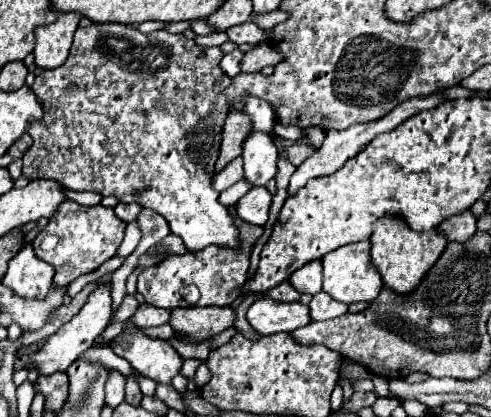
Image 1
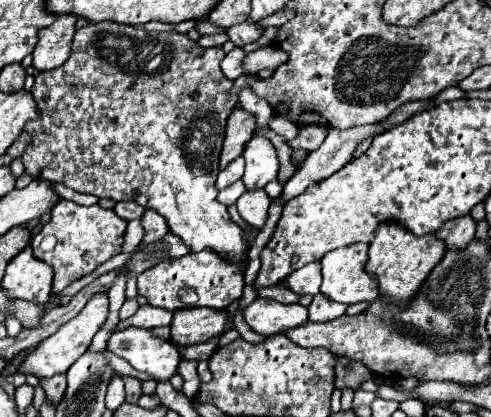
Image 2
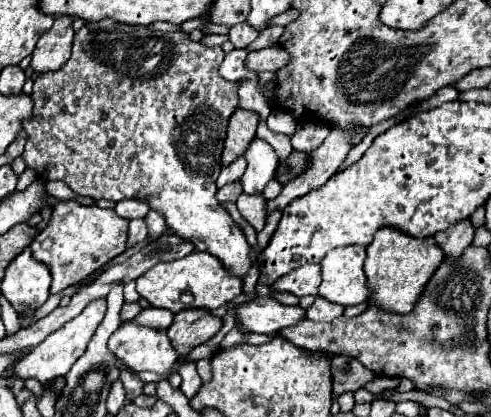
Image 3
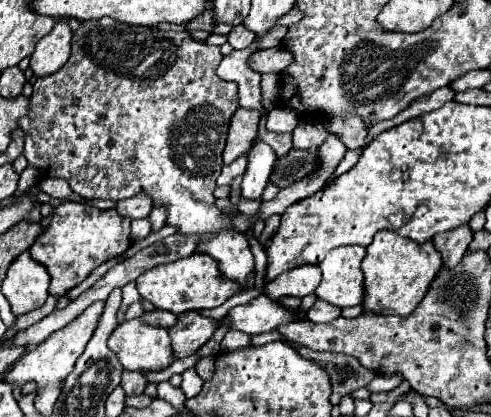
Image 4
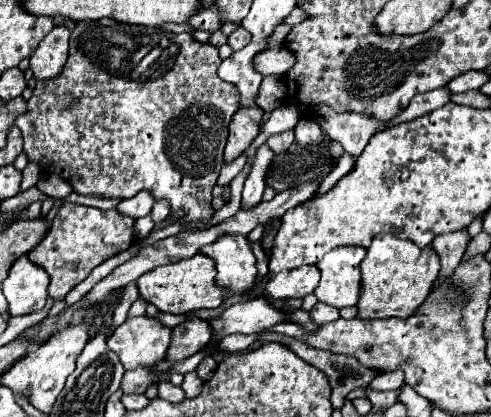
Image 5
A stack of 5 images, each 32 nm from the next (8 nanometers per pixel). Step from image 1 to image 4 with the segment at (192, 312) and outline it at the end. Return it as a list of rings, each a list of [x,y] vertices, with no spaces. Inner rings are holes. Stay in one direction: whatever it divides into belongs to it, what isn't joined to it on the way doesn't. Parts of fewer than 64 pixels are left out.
[[[184,312],[178,316],[178,322],[168,330],[170,340],[172,340],[172,350],[176,350],[176,358],[186,358],[190,354],[194,354],[202,344],[206,344],[212,334],[218,330],[218,320],[214,318],[206,318],[200,312]]]

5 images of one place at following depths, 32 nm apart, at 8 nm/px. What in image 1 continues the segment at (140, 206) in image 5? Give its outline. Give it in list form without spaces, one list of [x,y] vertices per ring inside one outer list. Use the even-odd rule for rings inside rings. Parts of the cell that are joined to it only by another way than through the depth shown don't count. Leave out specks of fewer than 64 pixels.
[[[118,202],[118,206],[114,208],[116,210],[116,216],[122,220],[122,222],[134,222],[138,212],[140,212],[140,206],[138,204],[124,204],[124,202]]]

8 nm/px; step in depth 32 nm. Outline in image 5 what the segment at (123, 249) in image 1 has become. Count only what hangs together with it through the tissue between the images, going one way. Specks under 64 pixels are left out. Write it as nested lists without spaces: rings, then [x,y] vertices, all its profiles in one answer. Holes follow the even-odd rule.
[[[146,216],[146,218],[138,218],[136,222],[134,222],[134,238],[146,238],[150,232],[152,232],[152,228],[154,228],[154,224],[152,224],[152,218],[150,216]]]

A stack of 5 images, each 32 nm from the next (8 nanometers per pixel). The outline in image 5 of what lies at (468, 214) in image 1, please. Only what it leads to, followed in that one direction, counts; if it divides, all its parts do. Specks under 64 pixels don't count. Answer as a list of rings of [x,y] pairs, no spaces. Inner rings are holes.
[[[466,228],[456,230],[456,232],[450,232],[446,236],[436,236],[434,238],[432,248],[438,252],[440,262],[442,262],[440,276],[438,276],[436,282],[440,282],[444,276],[448,276],[460,264],[464,252],[466,252],[468,242],[470,242],[470,236],[468,236],[468,230]]]

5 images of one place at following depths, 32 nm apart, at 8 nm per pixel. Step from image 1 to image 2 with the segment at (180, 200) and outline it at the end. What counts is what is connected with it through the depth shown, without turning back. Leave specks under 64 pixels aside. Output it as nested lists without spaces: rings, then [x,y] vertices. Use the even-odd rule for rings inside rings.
[[[110,20],[98,22],[98,24],[92,22],[84,28],[78,28],[74,34],[70,58],[56,70],[40,72],[32,86],[32,94],[40,108],[40,118],[34,122],[28,122],[24,128],[32,136],[32,142],[28,144],[28,148],[24,150],[24,156],[22,156],[26,174],[30,174],[32,178],[40,178],[40,180],[62,182],[64,186],[68,186],[76,192],[88,192],[98,198],[112,198],[116,202],[134,200],[146,208],[152,208],[158,214],[162,214],[170,226],[170,232],[180,236],[192,252],[200,252],[202,248],[210,246],[216,252],[230,256],[234,262],[246,260],[248,246],[242,238],[242,228],[232,222],[226,206],[222,206],[216,200],[218,190],[214,188],[214,180],[218,176],[218,156],[220,156],[220,148],[222,148],[222,140],[224,140],[226,118],[232,112],[232,108],[236,106],[236,96],[228,94],[228,90],[232,88],[232,80],[228,80],[220,70],[220,60],[224,56],[226,54],[222,48],[202,48],[196,42],[192,42],[186,34],[178,34],[178,32],[144,32],[140,26],[116,24]]]

